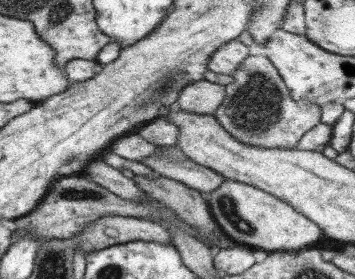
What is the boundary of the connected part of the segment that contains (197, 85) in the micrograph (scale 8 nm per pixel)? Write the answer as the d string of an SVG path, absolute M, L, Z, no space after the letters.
M202 79L190 81L190 84L183 86L175 102L176 108L188 114L213 116L224 97L225 90L222 85Z

